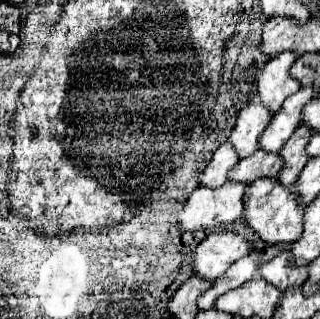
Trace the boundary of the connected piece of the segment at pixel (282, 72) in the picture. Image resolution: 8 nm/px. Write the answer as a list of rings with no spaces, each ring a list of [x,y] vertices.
[[[291,52],[271,58],[257,80],[257,98],[263,102],[263,106],[267,106],[267,110],[271,110],[273,116],[279,112],[285,98],[301,88],[301,84],[289,76],[289,68],[295,60],[297,56]]]

